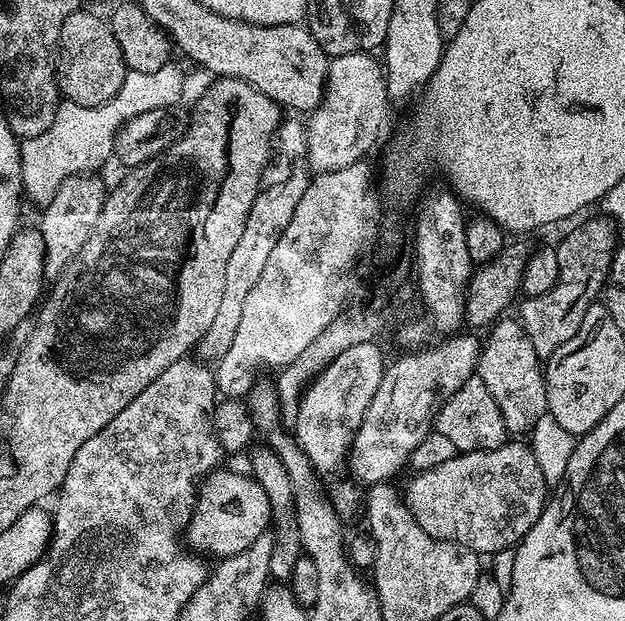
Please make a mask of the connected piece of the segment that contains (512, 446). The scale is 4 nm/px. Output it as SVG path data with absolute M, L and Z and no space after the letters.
M520 440L505 441L503 446L493 450L458 452L446 460L446 464L438 464L411 476L408 487L403 487L402 500L422 532L439 538L441 542L457 542L481 556L493 556L500 550L513 549L540 519L550 497L550 485L543 478L532 447Z

